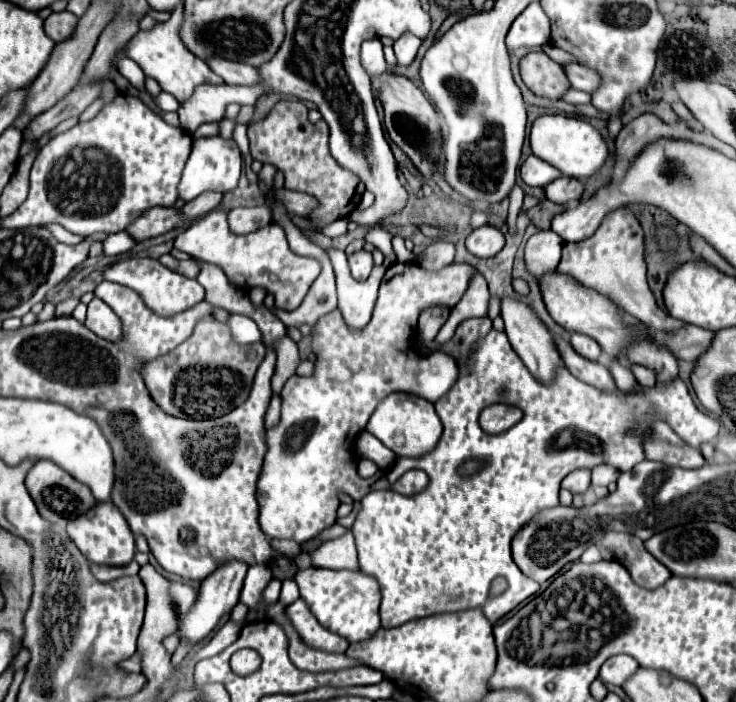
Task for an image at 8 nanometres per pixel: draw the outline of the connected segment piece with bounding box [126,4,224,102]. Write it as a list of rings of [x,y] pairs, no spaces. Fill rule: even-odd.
[[[184,4],[176,6],[176,10],[172,10],[172,16],[168,22],[164,24],[158,24],[150,30],[140,30],[130,42],[128,42],[128,48],[126,48],[126,56],[132,58],[142,70],[146,76],[154,78],[160,88],[168,94],[172,94],[178,102],[186,102],[190,96],[192,96],[192,90],[200,84],[224,84],[222,78],[216,75],[204,60],[196,58],[182,42],[180,38],[180,22],[184,22]]]

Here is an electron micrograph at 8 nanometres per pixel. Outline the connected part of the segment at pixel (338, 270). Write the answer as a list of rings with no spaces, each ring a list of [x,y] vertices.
[[[328,250],[336,286],[338,286],[338,310],[342,312],[344,322],[352,330],[362,330],[372,316],[376,304],[378,289],[387,268],[382,264],[374,266],[365,282],[356,282],[349,270],[347,256],[342,250]]]

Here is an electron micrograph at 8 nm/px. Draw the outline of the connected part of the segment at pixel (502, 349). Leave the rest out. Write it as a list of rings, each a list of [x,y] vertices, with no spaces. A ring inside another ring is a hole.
[[[494,328],[474,346],[468,362],[460,366],[458,382],[434,406],[444,424],[444,434],[438,446],[424,458],[398,458],[390,468],[390,484],[394,484],[408,470],[424,470],[430,478],[428,486],[412,496],[404,496],[394,490],[374,490],[362,498],[360,510],[352,524],[360,572],[374,576],[380,582],[380,616],[384,628],[394,628],[408,620],[432,614],[460,612],[470,608],[482,608],[484,616],[496,624],[520,602],[540,590],[538,582],[532,582],[532,578],[524,576],[520,568],[512,564],[510,540],[534,514],[560,504],[558,490],[566,474],[576,468],[594,468],[602,462],[612,464],[620,472],[630,470],[634,464],[644,460],[642,436],[634,434],[634,430],[648,428],[650,420],[654,418],[670,424],[680,438],[696,448],[704,442],[714,442],[720,432],[720,422],[696,408],[686,384],[680,378],[666,386],[642,388],[642,394],[606,394],[580,382],[566,368],[560,368],[554,384],[546,386],[536,382],[536,378],[528,372],[524,362],[512,350],[508,336],[504,332],[496,332]],[[498,402],[520,408],[524,416],[518,424],[502,434],[486,434],[478,424],[480,410]],[[468,460],[484,462],[484,466],[476,474],[462,476],[458,468]],[[496,576],[504,576],[508,580],[508,590],[496,598],[490,598],[490,582]]]

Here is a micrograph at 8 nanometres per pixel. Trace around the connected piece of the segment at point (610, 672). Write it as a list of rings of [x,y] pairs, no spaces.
[[[612,656],[600,668],[600,678],[604,684],[622,686],[622,682],[638,670],[638,662],[632,656]]]

